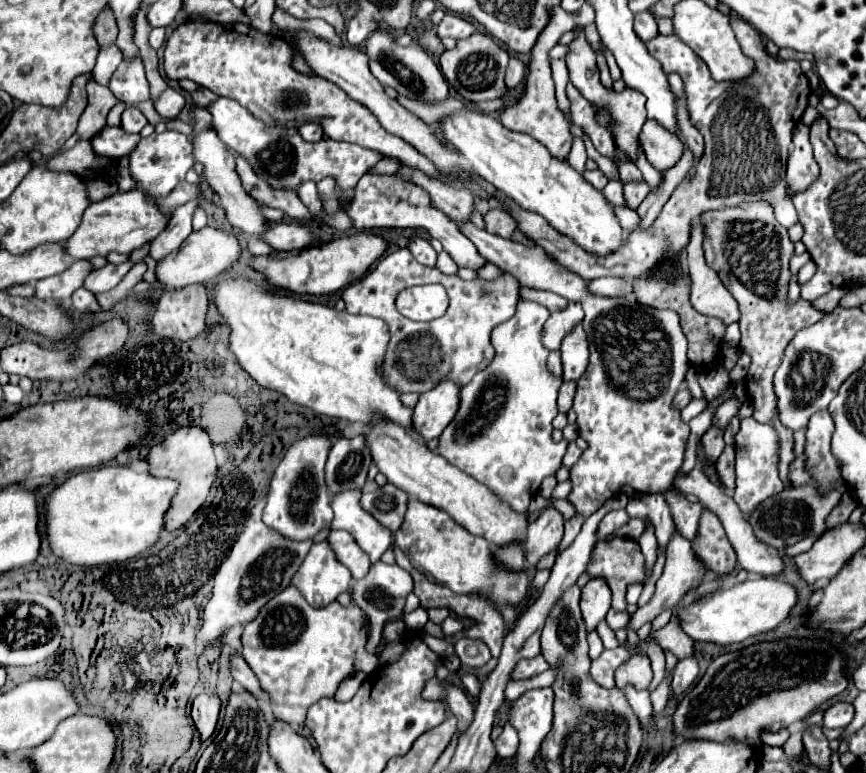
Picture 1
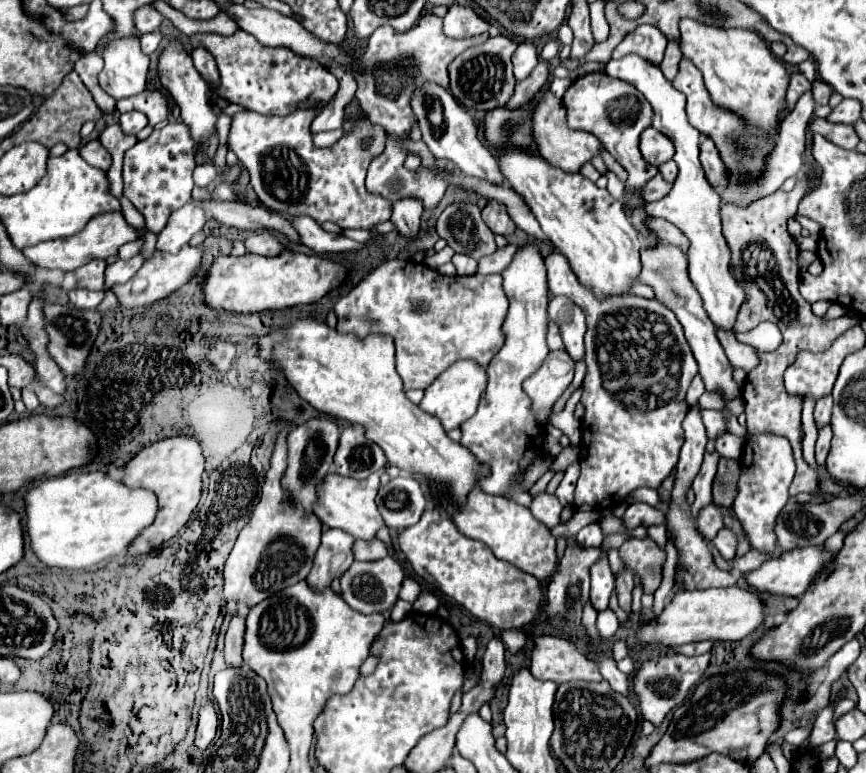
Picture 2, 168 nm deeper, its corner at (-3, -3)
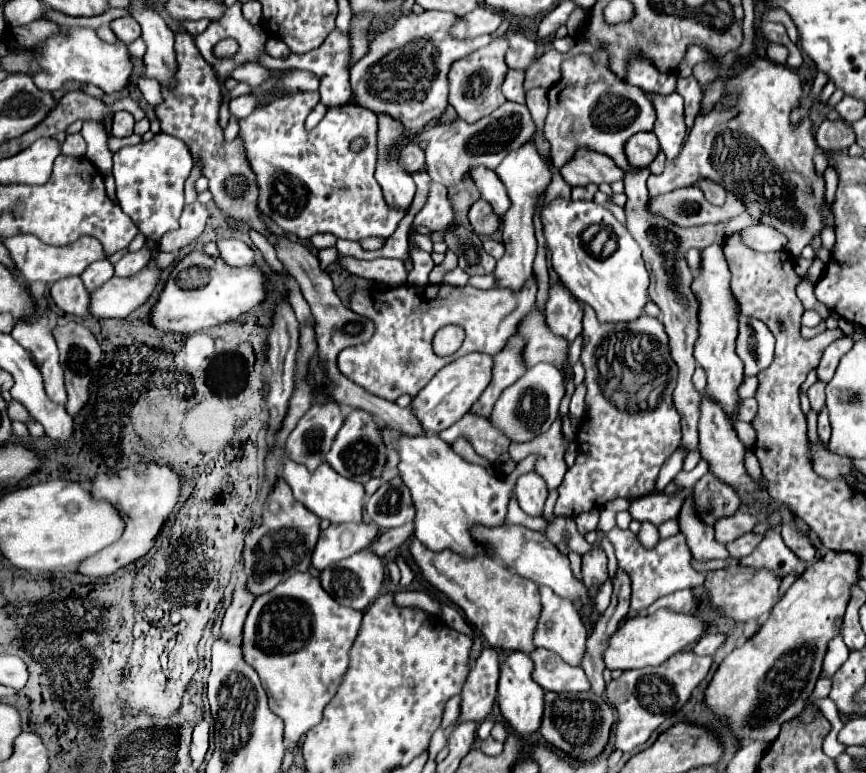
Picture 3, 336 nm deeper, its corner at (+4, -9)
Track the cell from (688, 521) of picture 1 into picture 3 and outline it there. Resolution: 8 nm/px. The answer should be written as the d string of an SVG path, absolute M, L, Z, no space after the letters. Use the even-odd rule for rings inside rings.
M736 512L734 516L730 518L724 518L724 520L718 520L714 530L716 530L716 540L720 540L722 544L730 544L732 540L752 532L752 528L756 526L758 518L756 514L750 514L750 512Z

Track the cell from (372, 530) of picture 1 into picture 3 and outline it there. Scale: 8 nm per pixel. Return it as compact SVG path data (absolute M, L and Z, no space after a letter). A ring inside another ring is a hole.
M288 460L282 468L282 478L290 486L294 498L302 502L310 512L314 512L322 520L330 522L362 522L362 502L364 502L364 486L340 476L328 462L320 464L316 472L308 472L304 464L296 464Z

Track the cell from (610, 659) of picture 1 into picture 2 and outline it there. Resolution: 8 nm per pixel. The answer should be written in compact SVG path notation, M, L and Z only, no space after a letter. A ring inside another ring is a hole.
M539 636L535 640L535 650L531 656L531 674L539 680L553 680L557 684L569 680L601 682L599 666L589 662L573 642L563 636Z

